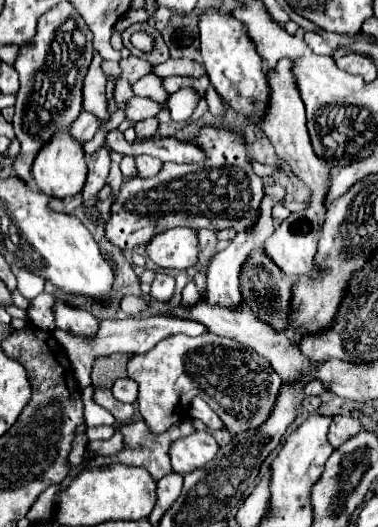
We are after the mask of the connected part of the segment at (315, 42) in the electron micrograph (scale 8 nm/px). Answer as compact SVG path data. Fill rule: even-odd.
M304 32L304 42L312 48L314 54L332 56L340 44L341 36L334 33L329 33L329 36L330 38L326 39L322 38L320 34L314 34L314 32Z

